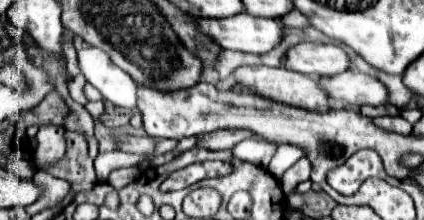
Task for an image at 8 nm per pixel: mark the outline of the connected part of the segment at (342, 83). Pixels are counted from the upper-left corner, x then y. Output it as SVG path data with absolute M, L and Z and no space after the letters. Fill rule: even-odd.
M345 70L337 76L321 76L319 86L333 100L341 100L353 106L379 106L387 102L387 88L377 78L357 70Z

